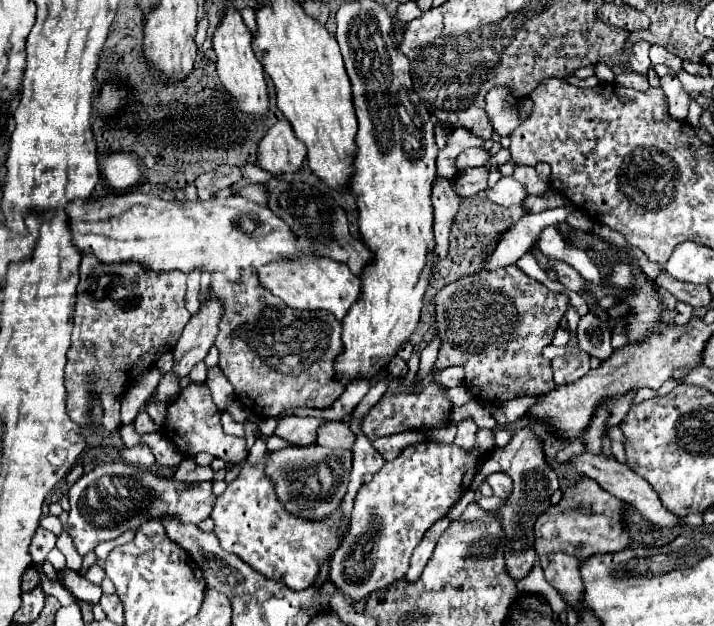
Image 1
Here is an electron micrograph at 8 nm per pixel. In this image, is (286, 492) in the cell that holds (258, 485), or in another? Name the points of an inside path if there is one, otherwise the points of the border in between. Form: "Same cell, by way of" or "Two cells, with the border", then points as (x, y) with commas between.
Two cells, with the border (270, 453), (265, 466), (266, 477), (272, 482), (276, 497), (280, 501), (281, 506), (284, 506), (284, 509), (294, 517), (314, 521)

